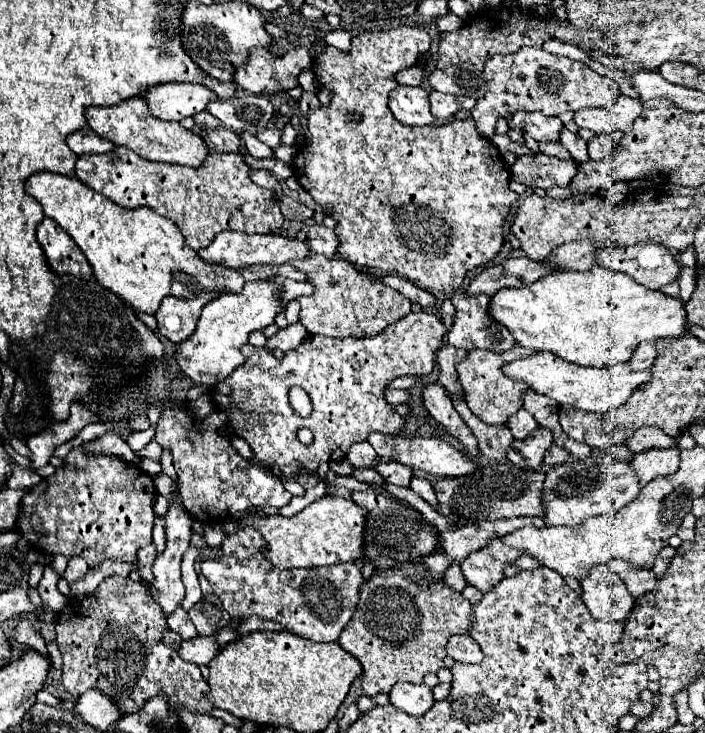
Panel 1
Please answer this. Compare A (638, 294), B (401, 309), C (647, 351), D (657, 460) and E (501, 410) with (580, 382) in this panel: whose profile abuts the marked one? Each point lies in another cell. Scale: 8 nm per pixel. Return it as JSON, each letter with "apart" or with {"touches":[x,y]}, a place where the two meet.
{"A":{"touches":[580,364]},"B":"apart","C":{"touches":[637,369]},"D":"apart","E":{"touches":[513,377]}}

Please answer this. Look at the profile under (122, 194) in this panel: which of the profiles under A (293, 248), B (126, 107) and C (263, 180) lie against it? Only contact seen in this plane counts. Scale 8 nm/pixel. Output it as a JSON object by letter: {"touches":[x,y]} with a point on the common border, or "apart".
{"A":{"touches":[237,231]},"B":{"touches":[161,162]},"C":{"touches":[261,186]}}

